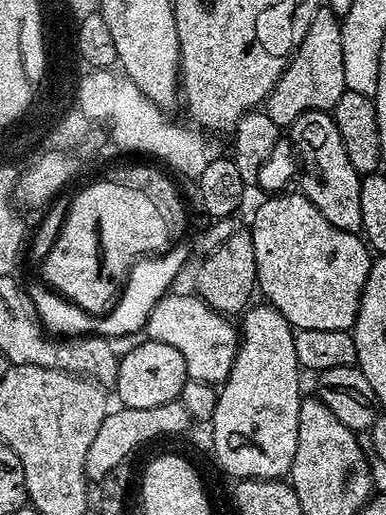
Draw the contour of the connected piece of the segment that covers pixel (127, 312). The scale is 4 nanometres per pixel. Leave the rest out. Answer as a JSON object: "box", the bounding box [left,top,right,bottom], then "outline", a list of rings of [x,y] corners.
{"box":[28,245,191,338],"outline":[[[172,245],[167,251],[158,253],[156,256],[144,257],[142,260],[136,261],[134,267],[128,272],[123,287],[120,289],[118,302],[107,313],[104,320],[97,319],[91,313],[82,310],[71,300],[65,299],[58,292],[52,291],[41,282],[36,282],[35,285],[28,287],[30,300],[34,302],[38,317],[41,318],[42,324],[46,326],[48,333],[61,338],[74,338],[76,336],[90,335],[94,332],[108,338],[127,336],[137,331],[140,333],[146,327],[153,306],[170,291],[173,286],[171,284],[182,270],[185,261],[189,258],[189,254],[191,255],[190,247],[185,246],[174,247]]]}

